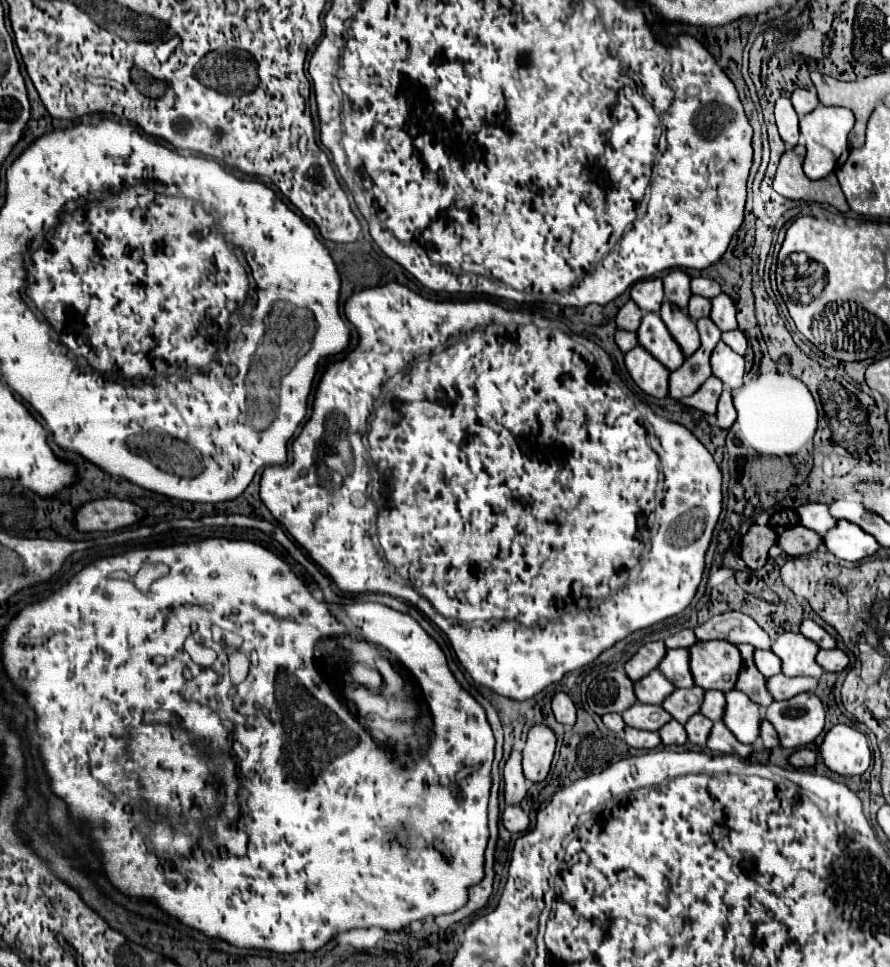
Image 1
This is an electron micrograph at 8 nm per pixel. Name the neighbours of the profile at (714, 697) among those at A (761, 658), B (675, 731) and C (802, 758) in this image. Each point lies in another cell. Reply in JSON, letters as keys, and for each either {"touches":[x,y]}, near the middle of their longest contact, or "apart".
{"A":"apart","B":"apart","C":"apart"}

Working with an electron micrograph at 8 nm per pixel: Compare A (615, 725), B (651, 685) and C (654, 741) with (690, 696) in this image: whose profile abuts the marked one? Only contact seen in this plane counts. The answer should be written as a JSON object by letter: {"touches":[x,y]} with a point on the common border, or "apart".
{"A":"apart","B":{"touches":[668,695]},"C":"apart"}

